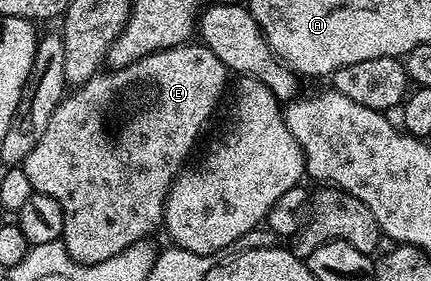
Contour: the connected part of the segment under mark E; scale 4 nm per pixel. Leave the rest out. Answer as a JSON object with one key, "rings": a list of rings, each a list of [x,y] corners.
{"rings":[[[186,43],[176,45],[170,49],[164,49],[158,53],[148,53],[146,57],[135,59],[118,69],[110,68],[109,73],[98,71],[89,82],[76,86],[63,100],[59,107],[55,107],[55,115],[51,115],[51,123],[47,123],[47,131],[39,138],[39,144],[33,148],[31,155],[27,155],[24,163],[24,171],[27,179],[31,179],[33,192],[51,195],[59,207],[63,207],[63,231],[61,241],[65,250],[73,256],[80,265],[98,265],[103,259],[111,259],[122,253],[127,247],[135,243],[152,238],[156,229],[162,228],[165,220],[165,200],[169,194],[171,183],[182,169],[186,168],[189,152],[205,125],[205,120],[217,109],[221,96],[225,93],[225,77],[227,70],[225,64],[219,59],[219,55],[211,52],[206,45],[200,43]]]}

